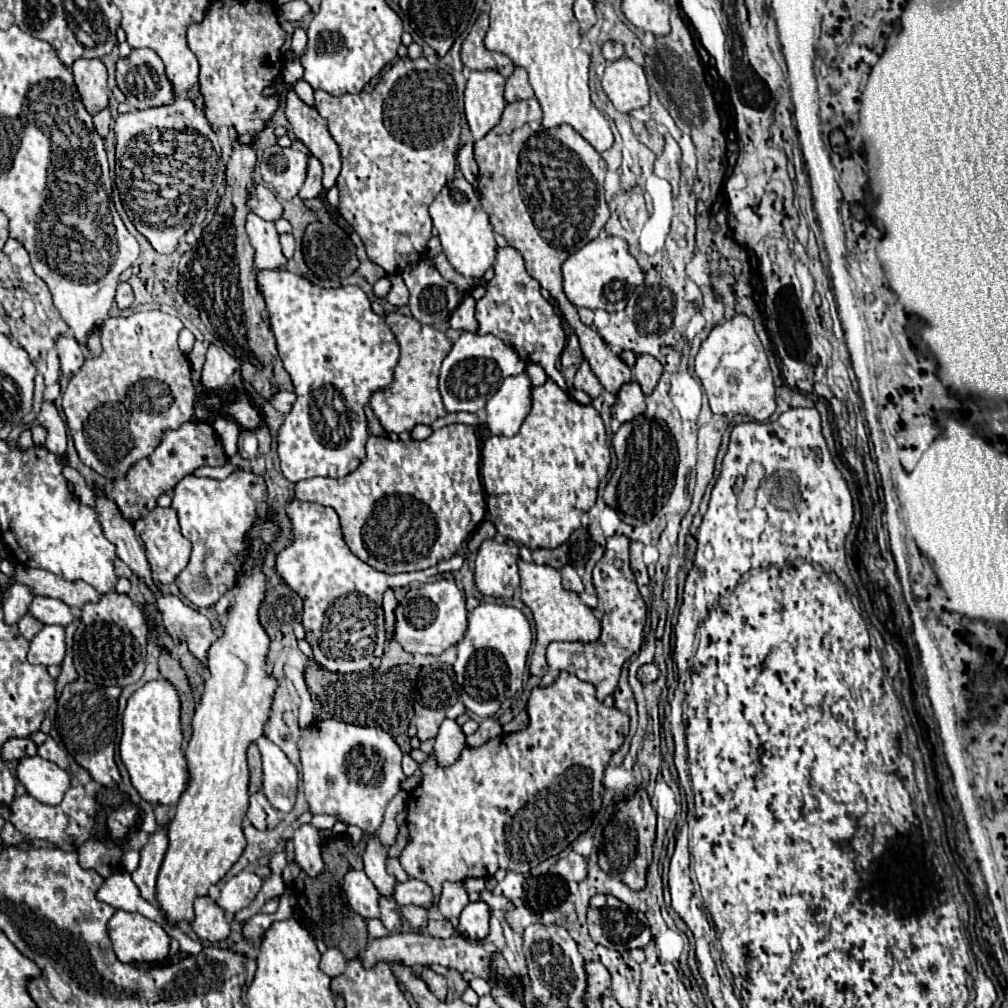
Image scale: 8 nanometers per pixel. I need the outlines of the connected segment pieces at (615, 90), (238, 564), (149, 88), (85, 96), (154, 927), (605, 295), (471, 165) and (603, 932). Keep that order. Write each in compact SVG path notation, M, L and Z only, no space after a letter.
M622 56L620 60L614 60L606 66L602 76L602 88L614 108L620 112L644 108L650 102L644 70L628 56Z
M234 472L224 480L214 480L214 478L200 478L194 474L184 476L176 488L174 488L174 496L172 496L172 508L178 512L178 520L182 526L182 534L184 538L188 538L192 542L192 554L190 554L190 562L188 566L176 576L176 586L180 588L180 592L196 606L196 608L208 608L214 606L238 580L238 574L242 570L244 564L250 562L248 554L250 554L250 544L246 542L248 530L254 526L254 522L258 520L258 508L262 506L262 502L266 502L268 492L266 492L266 484L264 480L254 474L254 472Z
M136 48L130 56L120 58L116 62L116 82L128 104L138 110L176 100L164 64L150 48Z
M76 60L72 66L76 88L82 96L82 104L90 114L96 114L108 106L106 66L102 60Z
M116 910L108 920L108 938L120 962L156 962L170 950L170 938L160 924L126 910Z
M606 236L594 238L578 252L570 254L562 264L564 292L576 308L602 308L606 312L624 310L632 290L644 282L644 272L638 262L628 254L628 244L622 238Z
M468 140L464 146L458 148L456 152L456 160L458 160L458 166L464 174L464 178L476 188L476 176L478 176L478 166L476 166L476 160L474 160L474 152L472 152L472 140Z
M610 894L592 896L588 906L588 930L594 942L620 952L632 950L632 948L644 948L652 938L646 916L642 912L630 910L624 902L620 902L616 896L610 896Z

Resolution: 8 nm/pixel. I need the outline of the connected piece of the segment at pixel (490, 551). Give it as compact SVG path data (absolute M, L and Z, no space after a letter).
M484 540L476 556L474 586L484 596L510 600L520 584L518 546L512 542Z

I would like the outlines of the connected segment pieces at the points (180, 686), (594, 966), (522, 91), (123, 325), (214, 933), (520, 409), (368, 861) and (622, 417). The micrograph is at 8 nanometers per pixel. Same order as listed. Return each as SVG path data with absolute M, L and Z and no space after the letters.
M160 654L158 658L160 674L178 690L180 702L182 702L182 734L188 742L192 736L192 716L194 716L194 698L188 686L188 678L180 666L180 662L170 654Z
M586 962L588 970L588 994L584 994L586 1002L598 1002L602 994L610 988L610 974L600 962Z
M514 68L512 76L506 80L506 86L504 86L504 100L516 102L526 98L534 98L534 92L528 82L528 72L524 68Z
M160 310L136 312L128 318L108 318L102 326L102 356L88 358L88 362L84 362L84 366L70 378L64 390L62 410L66 414L66 424L74 438L80 460L108 480L122 478L134 462L150 456L158 446L164 430L174 430L194 416L196 402L206 406L212 416L224 414L232 418L244 430L256 430L262 424L260 410L252 406L248 394L196 394L190 360L178 348L180 330L182 322L176 316L164 314Z
M202 896L194 902L194 914L196 918L192 922L192 930L200 940L218 942L228 938L230 918L210 896Z
M526 370L518 376L504 378L500 390L486 404L486 422L490 432L498 436L514 436L520 430L524 418L530 414L530 408L532 408L532 382Z
M316 720L302 730L298 748L302 760L302 784L310 812L336 816L340 822L356 824L372 836L364 852L364 870L380 894L392 896L396 878L386 872L388 848L380 844L376 830L382 824L388 802L402 790L400 782L406 778L400 768L400 746L382 728L354 726L338 720Z
M628 382L620 388L614 404L614 416L618 422L630 422L646 410L646 396L640 390L638 382Z

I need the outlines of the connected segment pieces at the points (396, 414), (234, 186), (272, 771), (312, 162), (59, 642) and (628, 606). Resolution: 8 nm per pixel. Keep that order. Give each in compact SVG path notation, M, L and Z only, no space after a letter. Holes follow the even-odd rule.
M396 310L388 312L384 320L398 340L400 362L396 364L392 386L388 386L388 390L376 390L368 404L386 432L400 434L410 432L416 424L432 424L436 418L446 416L444 402L438 392L438 374L440 362L444 360L444 354L448 354L448 350L452 348L452 342L440 330L424 326L412 316L404 316Z
M228 130L230 134L230 146L232 146L232 154L228 158L228 166L226 166L226 192L222 196L222 200L218 202L218 208L214 210L212 220L206 224L206 230L202 232L202 246L198 242L198 248L186 252L180 258L178 270L180 270L180 278L178 278L178 290L182 292L182 296L186 298L186 302L194 308L198 308L200 312L200 320L206 326L206 330L222 342L222 348L232 354L238 362L240 362L240 372L242 378L248 380L254 390L270 400L270 396L278 390L288 390L292 392L292 380L290 374L284 370L282 362L278 360L278 350L276 350L276 342L274 336L270 332L270 322L268 316L264 312L264 300L258 292L258 282L254 276L254 248L248 242L248 234L244 230L244 222L246 222L246 214L250 212L246 206L246 198L248 192L252 190L252 170L256 166L256 152L254 146L248 144L240 144L236 138L236 130Z
M266 736L256 740L262 754L264 768L264 788L262 792L270 800L270 804L280 812L290 812L296 798L296 782L298 772L294 764L286 758L286 754Z
M308 154L308 176L298 196L302 200L310 200L310 198L316 198L320 192L322 192L322 164L316 156Z
M44 626L30 642L28 662L30 664L62 664L66 654L64 628L62 626Z
M614 534L606 542L606 552L602 560L594 566L592 572L594 590L598 596L596 614L602 622L602 634L596 642L552 642L546 650L548 658L548 674L542 678L540 686L550 686L558 672L566 670L576 674L580 680L590 682L596 688L596 698L604 700L610 696L618 684L622 664L638 652L642 638L644 638L644 624L646 624L646 602L638 592L634 572L630 568L628 558L628 538ZM608 578L608 580L602 580Z

